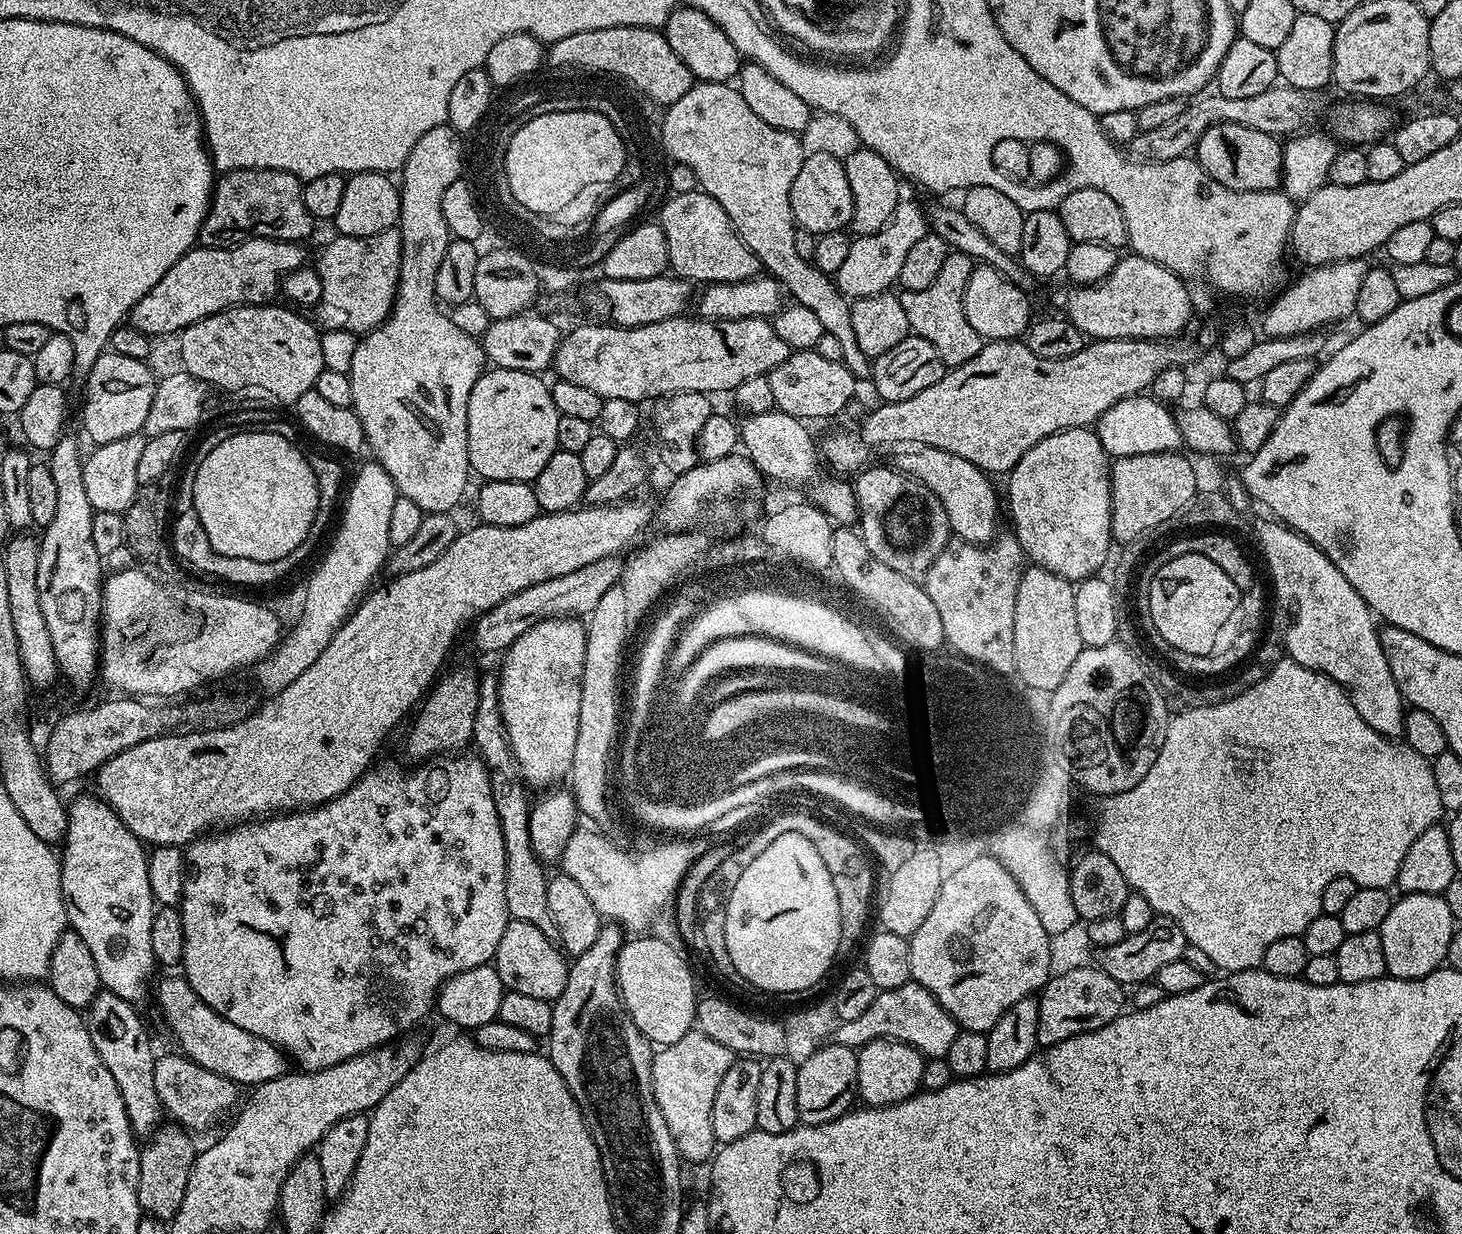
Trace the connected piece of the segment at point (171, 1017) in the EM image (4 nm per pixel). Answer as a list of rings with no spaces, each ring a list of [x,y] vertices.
[[[183,975],[168,976],[158,984],[154,988],[154,1000],[156,996],[160,1016],[172,1031],[180,1047],[177,1049],[198,1066],[222,1074],[222,1078],[230,1078],[238,1086],[265,1084],[289,1071],[289,1057],[278,1045],[271,1044],[266,1038],[258,1038],[258,1034],[250,1034],[250,1030],[242,1030],[242,1026],[234,1026],[234,1022],[226,1022],[222,1014],[198,998]]]

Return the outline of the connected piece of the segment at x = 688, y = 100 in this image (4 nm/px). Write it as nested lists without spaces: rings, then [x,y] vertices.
[[[693,83],[692,88],[686,90],[686,94],[682,94],[682,98],[678,98],[678,102],[667,105],[666,109],[664,125],[662,126],[662,138],[664,139],[663,151],[668,151],[669,154],[673,156],[671,159],[675,161],[675,163],[685,164],[686,166],[690,166],[690,170],[694,170],[697,185],[699,185],[703,192],[710,194],[710,198],[714,198],[714,202],[718,202],[718,206],[722,206],[722,210],[726,210],[726,214],[730,218],[734,230],[742,238],[742,242],[746,242],[746,246],[750,246],[750,250],[754,250],[754,254],[759,258],[761,269],[763,269],[767,275],[771,276],[773,280],[777,280],[781,289],[783,289],[787,295],[788,292],[792,295],[791,299],[795,301],[795,303],[801,304],[802,306],[810,306],[810,310],[814,310],[814,315],[818,318],[818,322],[822,322],[824,331],[834,334],[834,338],[838,338],[838,343],[842,346],[842,363],[845,364],[857,378],[867,377],[870,372],[870,358],[866,353],[862,352],[861,347],[858,346],[857,339],[854,338],[853,319],[851,317],[852,305],[849,297],[845,296],[844,293],[837,288],[835,279],[833,279],[829,273],[819,272],[812,261],[802,259],[798,254],[797,248],[794,246],[794,234],[796,233],[798,225],[790,210],[790,186],[794,186],[794,178],[798,178],[798,170],[802,170],[802,162],[806,155],[806,147],[804,148],[803,142],[800,141],[801,137],[797,135],[797,133],[775,129],[774,126],[767,125],[766,122],[754,114],[754,111],[750,110],[750,107],[748,107],[740,93],[739,87],[733,86],[731,83]]]

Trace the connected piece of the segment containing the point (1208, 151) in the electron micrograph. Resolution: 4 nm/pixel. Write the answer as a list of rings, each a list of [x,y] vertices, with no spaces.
[[[1210,126],[1210,130],[1206,130],[1206,134],[1202,134],[1197,142],[1194,158],[1204,167],[1204,172],[1214,178],[1214,182],[1222,182],[1222,186],[1230,186],[1230,190],[1275,192],[1284,179],[1284,150],[1281,141],[1270,134],[1262,134],[1262,130],[1250,130],[1250,126]]]

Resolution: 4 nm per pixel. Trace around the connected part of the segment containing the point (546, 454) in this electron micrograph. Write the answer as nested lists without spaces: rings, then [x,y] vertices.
[[[492,368],[481,371],[474,390],[470,390],[468,403],[468,467],[485,481],[523,480],[531,482],[542,474],[542,466],[550,462],[557,452],[558,418],[560,411],[554,406],[554,398],[549,385],[543,384],[541,377],[534,372]]]

